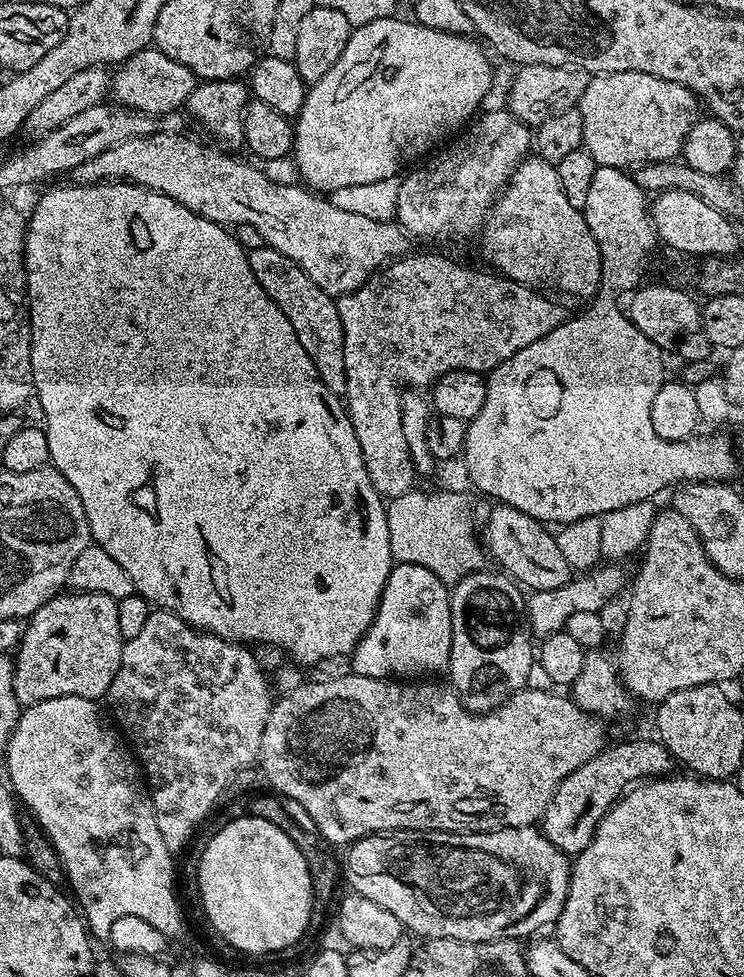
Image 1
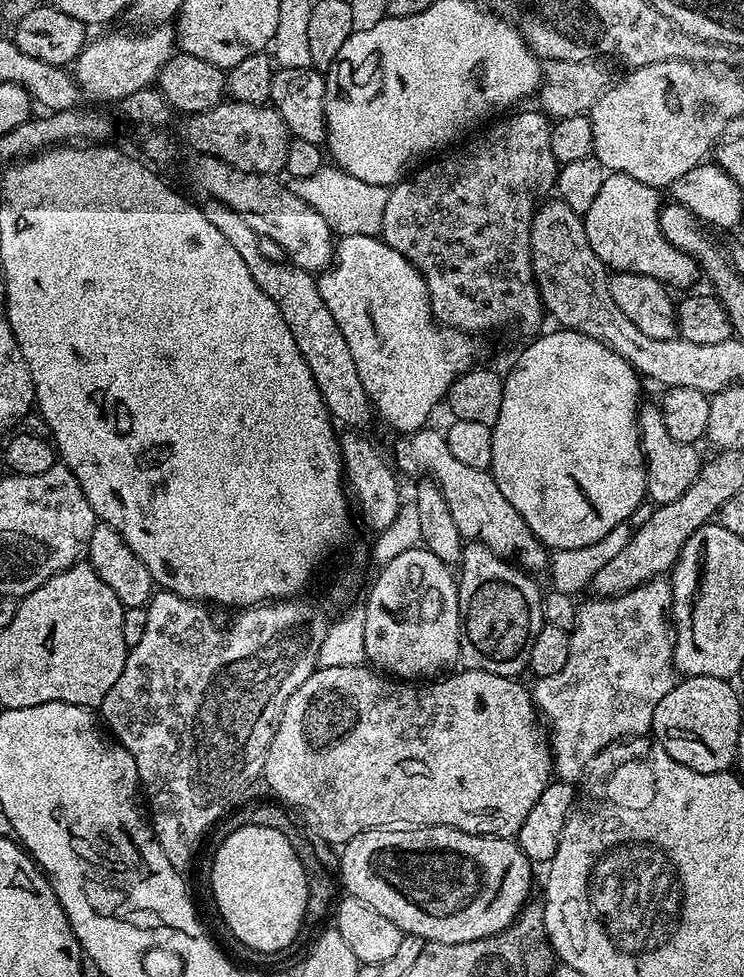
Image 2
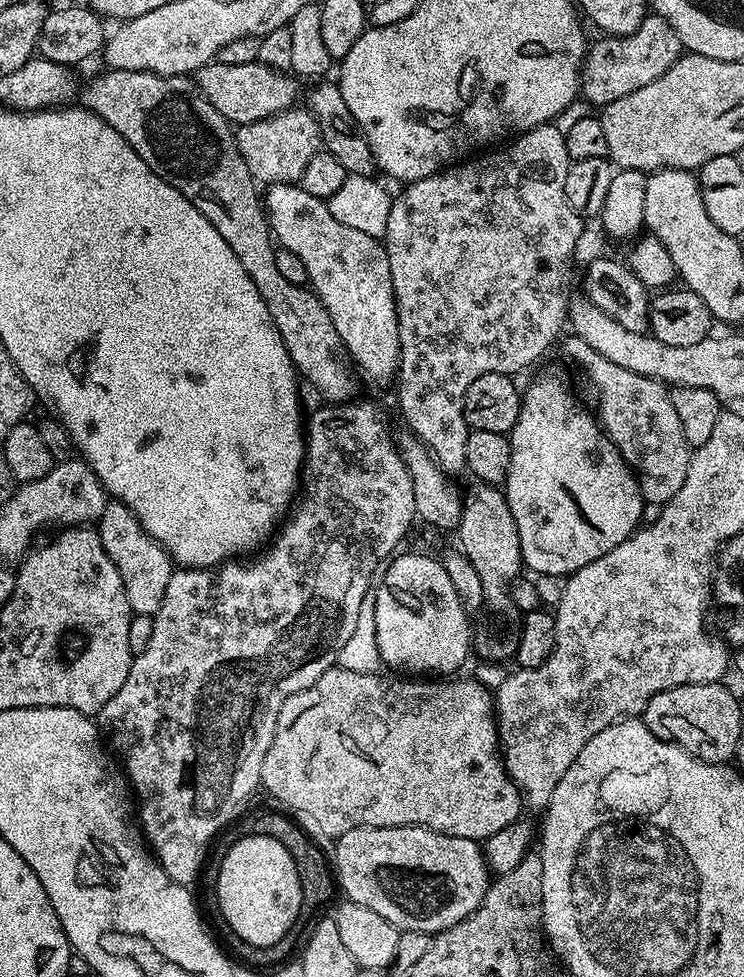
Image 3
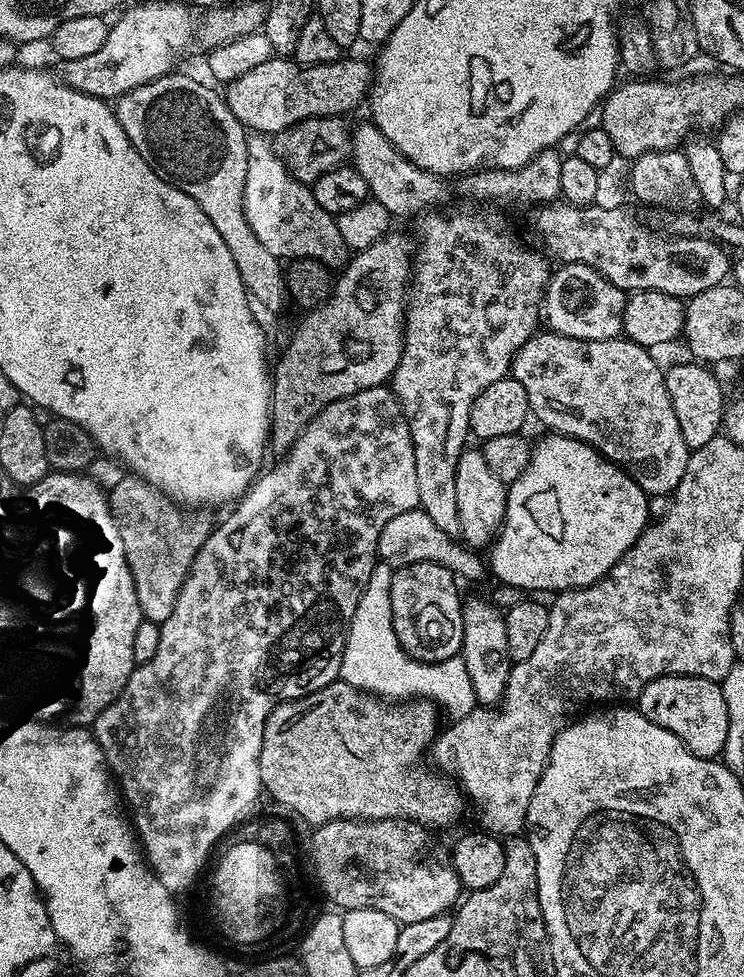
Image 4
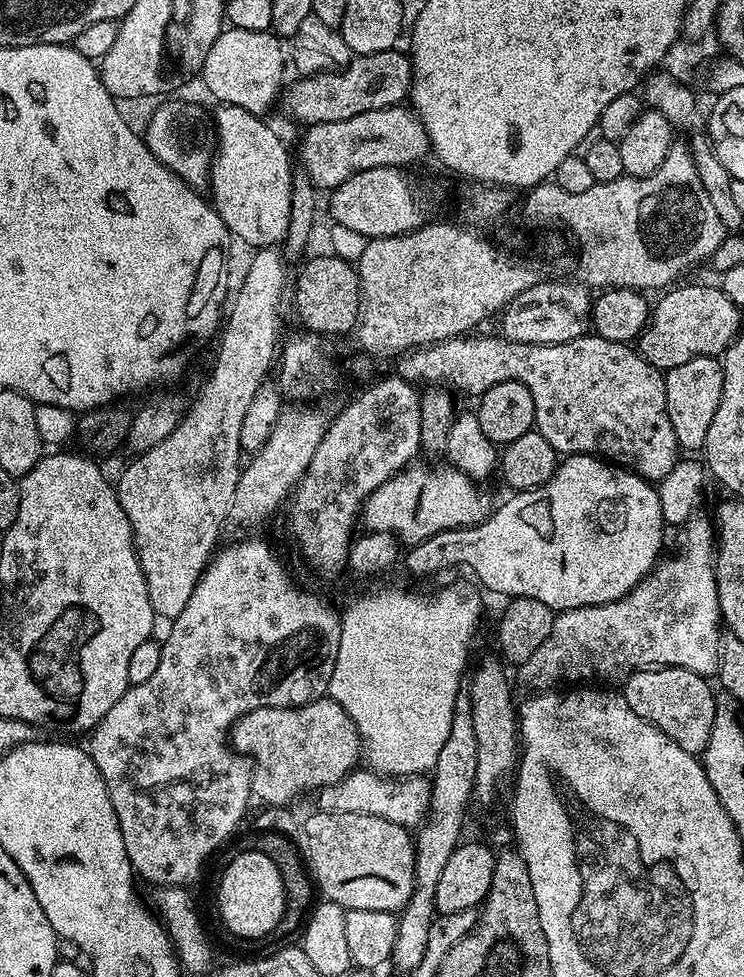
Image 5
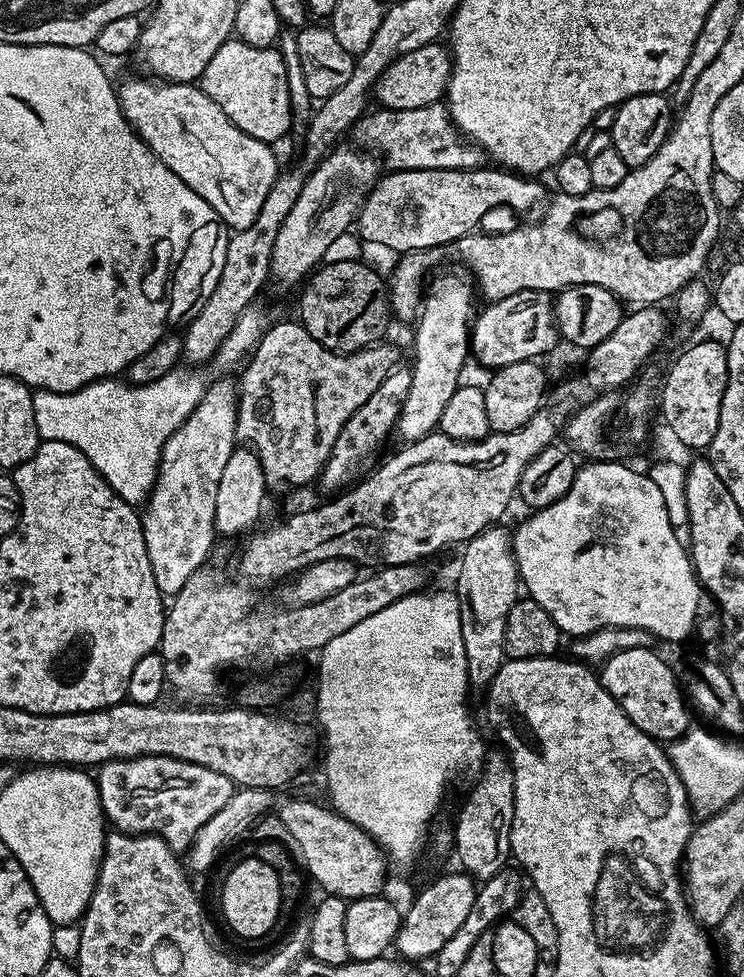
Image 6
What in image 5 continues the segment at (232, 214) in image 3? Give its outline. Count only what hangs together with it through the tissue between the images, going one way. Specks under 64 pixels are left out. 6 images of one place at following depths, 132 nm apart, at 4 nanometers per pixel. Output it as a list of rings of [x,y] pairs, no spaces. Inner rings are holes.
[[[165,99],[163,102],[160,102],[160,103],[165,102],[165,104],[160,104],[157,106],[156,109],[153,110],[152,117],[150,117],[148,120],[148,125],[146,125],[145,128],[142,128],[142,135],[144,138],[144,143],[147,144],[148,149],[151,150],[152,156],[154,158],[158,158],[158,162],[162,162],[164,165],[166,165],[166,167],[169,170],[171,170],[171,172],[174,175],[176,175],[178,178],[182,178],[183,180],[185,180],[185,182],[187,182],[191,188],[194,188],[197,190],[207,189],[209,187],[210,177],[212,174],[212,162],[214,159],[214,153],[217,149],[216,138],[215,138],[215,135],[213,132],[213,128],[214,128],[213,117],[211,115],[209,115],[209,113],[207,116],[207,114],[204,113],[203,106],[200,104],[191,104],[191,102],[188,100],[168,100],[168,101],[167,100],[168,99]]]

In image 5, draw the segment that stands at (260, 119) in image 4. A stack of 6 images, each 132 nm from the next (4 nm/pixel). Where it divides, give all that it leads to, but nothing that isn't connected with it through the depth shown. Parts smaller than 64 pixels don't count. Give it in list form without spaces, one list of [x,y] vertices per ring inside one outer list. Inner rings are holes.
[[[396,48],[382,50],[382,54],[356,56],[348,67],[339,72],[320,72],[317,76],[300,76],[292,85],[289,83],[282,92],[283,115],[296,121],[297,125],[321,124],[322,122],[342,122],[342,118],[354,118],[354,114],[366,114],[366,110],[382,110],[403,105],[412,90],[412,62],[407,51]]]

